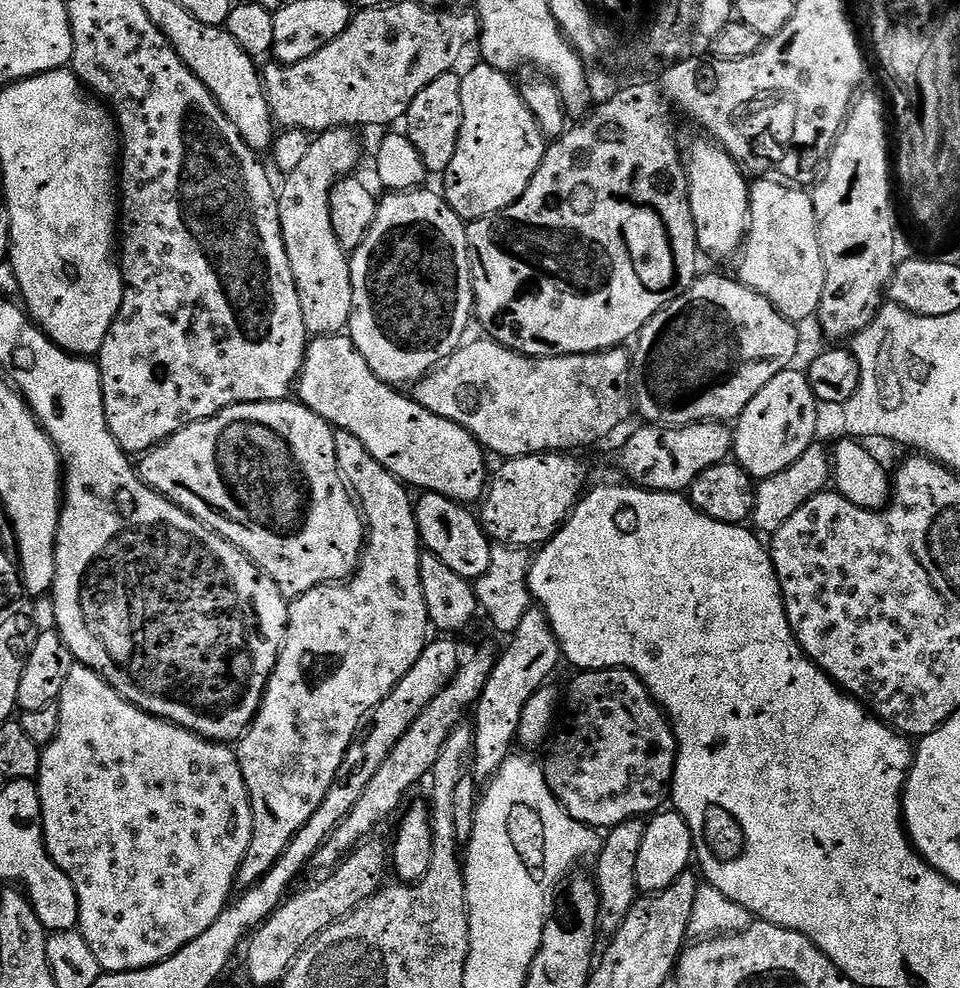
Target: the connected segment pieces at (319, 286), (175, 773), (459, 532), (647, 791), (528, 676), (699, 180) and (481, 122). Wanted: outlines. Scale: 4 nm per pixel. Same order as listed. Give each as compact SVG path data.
M331 128L329 132L319 133L313 139L310 151L306 154L306 159L297 166L297 168L287 173L283 177L284 185L279 185L278 199L280 202L280 225L282 226L282 238L286 246L286 254L290 258L290 270L294 274L294 282L298 290L298 302L302 306L302 318L304 325L308 331L309 337L315 338L317 336L335 336L343 333L348 326L348 320L352 317L352 303L354 302L354 290L352 289L352 275L350 274L350 266L348 261L350 259L349 253L345 252L344 248L338 242L338 238L334 238L334 226L330 222L330 196L332 194L332 187L343 180L344 177L353 175L357 171L356 167L360 164L360 140L355 136L355 131L352 128Z
M73 663L70 678L66 678L66 686L62 686L58 703L58 734L54 742L43 749L38 777L44 846L52 861L68 875L78 894L78 930L86 938L90 950L94 950L94 958L98 958L101 969L104 972L129 972L160 964L181 952L203 932L210 930L210 926L214 926L216 919L224 913L233 899L232 887L237 887L242 858L246 858L246 850L250 850L250 838L254 834L252 803L248 797L246 782L242 778L240 763L235 751L227 743L203 740L197 732L143 712L138 706L126 702L126 698L118 695L98 673L82 664Z
M424 492L415 501L416 521L418 522L418 534L421 545L427 551L433 552L454 574L462 579L475 582L490 570L492 561L493 541L480 523L477 513L471 512L471 507L465 506L459 500L453 500L450 496L443 496L437 492Z
M596 666L591 670L581 671L573 678L572 685L568 688L568 696L566 692L566 712L567 708L568 729L565 732L557 731L555 733L554 739L547 749L547 752L549 751L548 757L542 760L542 767L550 790L558 798L560 805L570 814L570 818L587 824L590 828L607 830L617 828L619 824L627 820L648 818L653 814L659 813L670 800L672 779L674 778L674 770L676 769L676 734L672 731L672 725L664 709L649 694L648 687L628 668L602 668Z
M539 606L529 608L526 618L518 622L518 630L511 633L510 640L512 645L499 653L492 676L486 682L486 690L480 695L480 701L474 709L474 772L480 778L495 776L509 756L513 755L526 702L530 702L536 691L551 681L548 679L555 674L556 667L562 664L560 643L548 615Z
M711 139L696 141L692 150L686 154L686 167L689 173L689 192L691 194L692 213L694 214L694 226L696 237L700 243L701 253L712 256L732 256L744 247L744 241L748 234L748 223L750 222L750 202L752 193L750 191L750 180L743 176L741 165L730 152Z
M477 62L468 73L463 73L463 75L460 76L460 81L462 82L462 130L458 138L458 150L454 150L454 159L452 159L450 166L442 173L442 180L444 180L442 195L444 200L454 210L454 214L458 214L466 222L493 216L502 210L506 210L514 202L518 202L518 198L522 198L522 194L526 194L526 190L530 186L530 182L534 178L534 174L538 170L538 166L544 157L546 137L544 133L540 131L534 114L528 109L523 98L520 97L519 87L517 87L515 83L512 85L512 79L513 77L509 75L509 73L499 72L498 69L492 68L489 64L483 62Z

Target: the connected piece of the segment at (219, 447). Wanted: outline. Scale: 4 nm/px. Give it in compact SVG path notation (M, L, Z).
M292 398L257 404L235 404L222 410L217 416L211 416L208 420L199 420L178 430L164 443L157 444L149 452L143 453L138 460L138 471L140 477L154 491L177 504L182 510L186 510L194 518L198 518L211 532L216 532L222 538L226 538L226 542L230 542L242 554L249 556L279 586L280 593L285 598L295 598L323 584L347 581L360 567L360 559L366 547L364 517L360 515L359 503L345 484L344 475L340 473L338 454L334 446L335 437L336 432L331 424L327 424L321 416L314 414L314 410L310 410L305 404Z

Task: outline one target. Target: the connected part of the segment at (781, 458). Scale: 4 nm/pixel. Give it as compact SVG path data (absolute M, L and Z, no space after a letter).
M795 367L788 368L782 374L774 374L754 398L750 398L750 406L735 421L734 424L734 460L740 467L746 469L753 480L759 482L774 474L782 474L786 466L794 466L810 446L817 443L816 427L820 424L821 405L816 399L807 375L803 371L796 372Z

